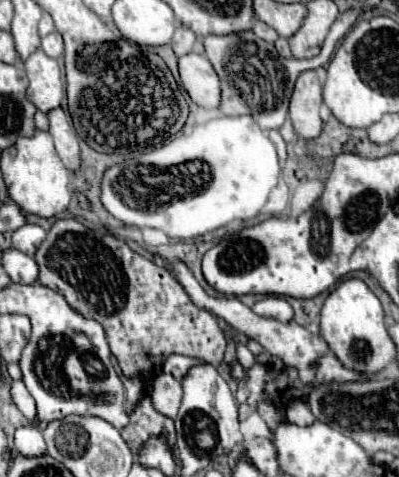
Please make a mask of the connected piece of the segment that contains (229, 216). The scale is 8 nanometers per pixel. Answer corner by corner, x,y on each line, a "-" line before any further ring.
218,117
160,149
110,167
102,179
102,205
126,225
156,227
176,239
196,239
230,221
254,219
278,181
276,147
254,117

